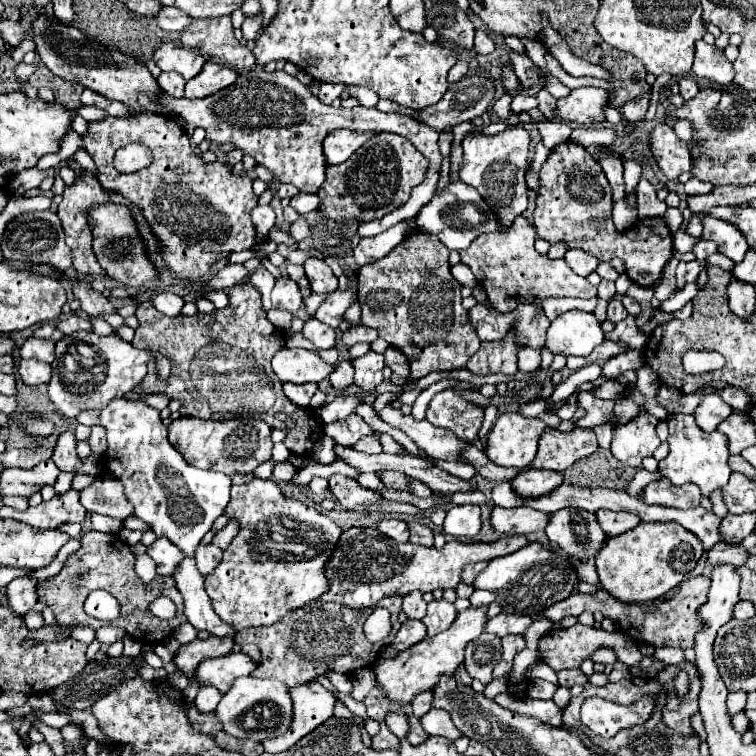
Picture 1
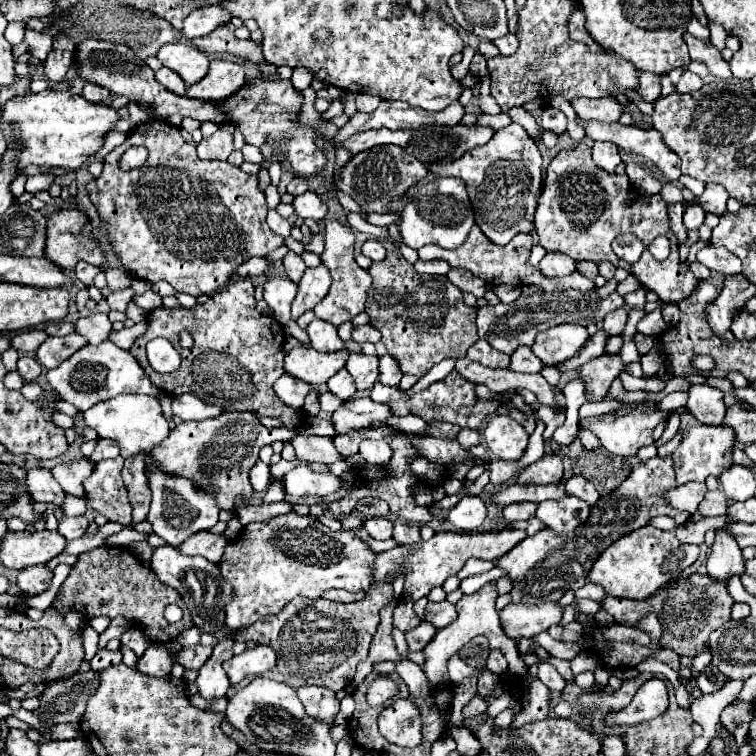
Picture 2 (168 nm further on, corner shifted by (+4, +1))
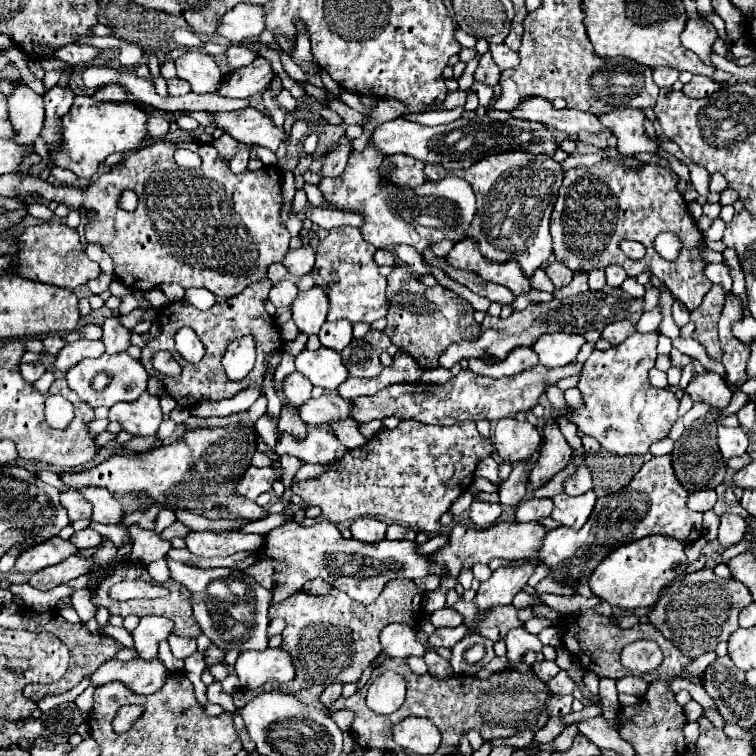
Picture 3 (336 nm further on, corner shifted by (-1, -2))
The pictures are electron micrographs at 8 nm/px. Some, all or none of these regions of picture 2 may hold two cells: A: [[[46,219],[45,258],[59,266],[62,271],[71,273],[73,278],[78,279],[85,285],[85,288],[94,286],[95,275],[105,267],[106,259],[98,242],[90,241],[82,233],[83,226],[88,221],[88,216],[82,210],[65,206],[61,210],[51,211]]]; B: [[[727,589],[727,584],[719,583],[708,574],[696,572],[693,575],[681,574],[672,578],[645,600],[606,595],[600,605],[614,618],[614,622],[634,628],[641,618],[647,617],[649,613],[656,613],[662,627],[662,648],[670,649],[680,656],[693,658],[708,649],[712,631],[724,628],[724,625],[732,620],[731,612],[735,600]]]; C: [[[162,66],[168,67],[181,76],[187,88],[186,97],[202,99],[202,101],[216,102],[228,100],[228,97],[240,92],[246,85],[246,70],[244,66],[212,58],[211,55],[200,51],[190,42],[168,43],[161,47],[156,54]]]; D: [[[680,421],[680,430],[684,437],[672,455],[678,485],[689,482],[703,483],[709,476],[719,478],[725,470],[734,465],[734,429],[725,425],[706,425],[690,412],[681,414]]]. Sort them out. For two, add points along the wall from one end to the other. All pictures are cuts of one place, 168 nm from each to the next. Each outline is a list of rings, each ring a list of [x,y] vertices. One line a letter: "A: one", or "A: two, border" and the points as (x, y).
A: two, border (101, 268), (80, 261), (73, 269), (72, 274)
B: one
C: two, border (211, 57), (208, 71), (188, 88)
D: one

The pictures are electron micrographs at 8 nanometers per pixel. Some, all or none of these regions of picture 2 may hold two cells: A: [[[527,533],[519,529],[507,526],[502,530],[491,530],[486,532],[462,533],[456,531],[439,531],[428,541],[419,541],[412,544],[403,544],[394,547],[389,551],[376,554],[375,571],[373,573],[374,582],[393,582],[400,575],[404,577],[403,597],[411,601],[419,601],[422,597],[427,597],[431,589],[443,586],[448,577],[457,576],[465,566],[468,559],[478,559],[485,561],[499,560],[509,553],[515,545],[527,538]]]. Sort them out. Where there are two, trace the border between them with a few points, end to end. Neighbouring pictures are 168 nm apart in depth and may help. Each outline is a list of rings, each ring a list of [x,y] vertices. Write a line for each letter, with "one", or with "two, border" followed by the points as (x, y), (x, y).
A: one

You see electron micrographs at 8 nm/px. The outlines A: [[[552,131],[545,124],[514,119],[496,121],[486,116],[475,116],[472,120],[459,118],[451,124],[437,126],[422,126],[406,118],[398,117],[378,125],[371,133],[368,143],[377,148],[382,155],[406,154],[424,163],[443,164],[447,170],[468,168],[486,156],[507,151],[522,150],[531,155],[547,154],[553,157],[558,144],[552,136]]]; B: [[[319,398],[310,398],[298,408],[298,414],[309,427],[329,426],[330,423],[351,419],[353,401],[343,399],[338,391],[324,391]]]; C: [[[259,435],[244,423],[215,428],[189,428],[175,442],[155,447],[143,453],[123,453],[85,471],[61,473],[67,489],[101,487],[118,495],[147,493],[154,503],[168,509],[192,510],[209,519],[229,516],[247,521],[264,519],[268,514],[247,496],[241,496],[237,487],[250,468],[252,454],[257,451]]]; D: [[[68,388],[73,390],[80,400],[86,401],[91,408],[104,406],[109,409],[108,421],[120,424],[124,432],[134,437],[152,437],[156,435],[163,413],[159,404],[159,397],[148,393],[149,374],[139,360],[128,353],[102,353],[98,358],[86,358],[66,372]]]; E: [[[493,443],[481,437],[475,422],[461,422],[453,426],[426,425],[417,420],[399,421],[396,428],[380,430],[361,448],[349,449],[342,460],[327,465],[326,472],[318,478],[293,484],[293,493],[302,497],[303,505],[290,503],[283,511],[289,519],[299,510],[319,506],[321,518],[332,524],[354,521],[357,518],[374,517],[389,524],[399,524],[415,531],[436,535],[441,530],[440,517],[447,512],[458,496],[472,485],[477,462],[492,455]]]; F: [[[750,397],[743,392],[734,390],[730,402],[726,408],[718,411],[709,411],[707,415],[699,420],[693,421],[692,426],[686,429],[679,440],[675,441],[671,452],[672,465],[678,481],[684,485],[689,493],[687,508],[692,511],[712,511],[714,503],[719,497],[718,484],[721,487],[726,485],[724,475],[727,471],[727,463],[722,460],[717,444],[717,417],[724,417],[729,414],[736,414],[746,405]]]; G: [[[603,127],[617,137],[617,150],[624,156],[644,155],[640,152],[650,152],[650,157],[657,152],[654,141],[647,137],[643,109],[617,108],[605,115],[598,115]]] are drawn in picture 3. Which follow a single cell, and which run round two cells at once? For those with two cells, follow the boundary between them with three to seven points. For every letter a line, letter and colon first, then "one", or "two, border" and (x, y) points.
A: one
B: one
C: one
D: two, border (146, 391), (136, 399), (114, 403), (108, 408)
E: one
F: two, border (717, 490), (714, 488), (702, 488), (689, 493)
G: one

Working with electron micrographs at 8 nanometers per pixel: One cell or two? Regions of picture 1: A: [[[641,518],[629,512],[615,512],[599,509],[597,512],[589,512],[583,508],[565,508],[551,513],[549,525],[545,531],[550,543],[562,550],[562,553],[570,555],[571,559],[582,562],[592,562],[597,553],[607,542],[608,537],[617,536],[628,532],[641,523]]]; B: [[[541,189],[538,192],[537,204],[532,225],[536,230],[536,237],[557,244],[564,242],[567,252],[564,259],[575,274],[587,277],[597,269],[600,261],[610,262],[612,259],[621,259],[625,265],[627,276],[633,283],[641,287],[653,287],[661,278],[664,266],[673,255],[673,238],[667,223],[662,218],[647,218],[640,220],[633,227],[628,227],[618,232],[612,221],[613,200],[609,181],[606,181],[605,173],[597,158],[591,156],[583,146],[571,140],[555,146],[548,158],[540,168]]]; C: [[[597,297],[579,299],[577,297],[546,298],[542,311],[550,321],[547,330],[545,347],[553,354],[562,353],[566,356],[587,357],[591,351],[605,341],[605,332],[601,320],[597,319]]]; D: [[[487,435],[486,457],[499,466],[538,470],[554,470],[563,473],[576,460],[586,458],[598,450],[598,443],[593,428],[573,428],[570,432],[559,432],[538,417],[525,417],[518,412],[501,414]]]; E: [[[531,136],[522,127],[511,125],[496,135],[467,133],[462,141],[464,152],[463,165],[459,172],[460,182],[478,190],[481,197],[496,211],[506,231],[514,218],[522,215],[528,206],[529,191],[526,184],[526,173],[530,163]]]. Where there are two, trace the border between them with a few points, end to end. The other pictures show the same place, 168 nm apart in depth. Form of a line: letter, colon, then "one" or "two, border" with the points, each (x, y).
A: two, border (594, 512), (596, 522), (608, 536)
B: two, border (568, 249), (573, 247), (582, 249), (600, 260)
C: two, border (594, 312), (592, 310), (571, 308), (563, 311), (550, 321)
D: two, border (546, 426), (540, 434), (536, 454), (530, 462), (530, 466)
E: one

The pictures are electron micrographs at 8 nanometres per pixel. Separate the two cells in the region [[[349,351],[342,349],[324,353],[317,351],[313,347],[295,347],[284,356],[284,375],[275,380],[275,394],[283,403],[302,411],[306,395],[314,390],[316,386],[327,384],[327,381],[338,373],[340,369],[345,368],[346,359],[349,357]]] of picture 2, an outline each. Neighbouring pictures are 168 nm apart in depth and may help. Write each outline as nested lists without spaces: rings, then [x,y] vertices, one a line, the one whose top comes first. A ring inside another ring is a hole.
[[[310,346],[295,347],[284,356],[284,373],[314,387],[327,384],[335,373],[345,368],[349,355],[347,349],[324,353]]]
[[[288,373],[281,375],[274,383],[274,390],[278,399],[288,405],[288,407],[300,411],[304,407],[306,395],[314,389],[315,387],[310,385],[310,383],[300,381],[300,379],[292,377]]]

